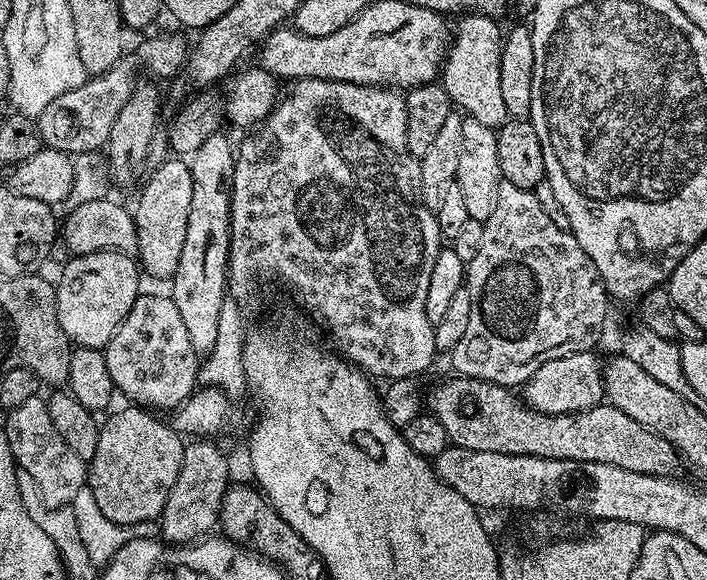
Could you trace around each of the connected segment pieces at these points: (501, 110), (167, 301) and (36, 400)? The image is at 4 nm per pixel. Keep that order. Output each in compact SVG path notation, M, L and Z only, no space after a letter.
M464 14L454 24L454 35L448 45L448 55L442 65L442 83L448 91L453 105L467 119L482 122L482 126L492 129L501 128L510 118L506 110L506 101L502 98L502 46L504 36L495 19L490 16Z
M147 292L137 296L130 314L102 351L113 389L128 399L125 401L149 410L175 410L197 391L196 376L201 375L202 364L171 295Z
M34 395L5 416L8 417L2 420L2 427L6 430L6 438L10 442L17 469L34 478L34 486L38 486L38 494L42 502L46 502L46 506L69 507L74 494L86 487L86 462L78 458L78 454L74 454L74 450L70 450L70 446L62 442L58 430L54 430L47 399Z

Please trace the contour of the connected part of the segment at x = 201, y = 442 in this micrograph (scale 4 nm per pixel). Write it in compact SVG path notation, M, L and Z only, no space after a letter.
M196 438L185 443L182 454L182 470L178 470L178 478L170 490L170 498L166 498L166 506L158 521L159 535L173 546L183 546L198 540L203 540L219 525L220 507L224 492L230 487L228 480L228 460L223 452L208 438Z

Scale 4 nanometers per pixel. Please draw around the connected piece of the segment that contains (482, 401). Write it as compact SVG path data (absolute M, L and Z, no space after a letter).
M453 375L451 379L434 385L426 392L426 408L431 416L442 422L449 441L457 448L490 450L494 454L511 456L537 456L547 460L573 460L576 464L606 462L622 466L622 470L634 470L634 474L672 476L675 473L676 460L678 461L676 448L670 446L666 438L658 438L658 434L646 430L646 426L638 426L630 414L622 414L622 410L613 404L605 402L590 410L551 416L534 410L511 388L469 376Z

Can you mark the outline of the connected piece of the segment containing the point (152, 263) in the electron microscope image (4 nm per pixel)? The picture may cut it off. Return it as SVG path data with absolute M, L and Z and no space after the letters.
M165 159L157 163L156 173L144 184L134 207L136 222L136 250L138 263L145 273L156 280L171 281L182 259L182 245L186 243L186 221L190 215L190 197L194 194L191 167L183 159Z

